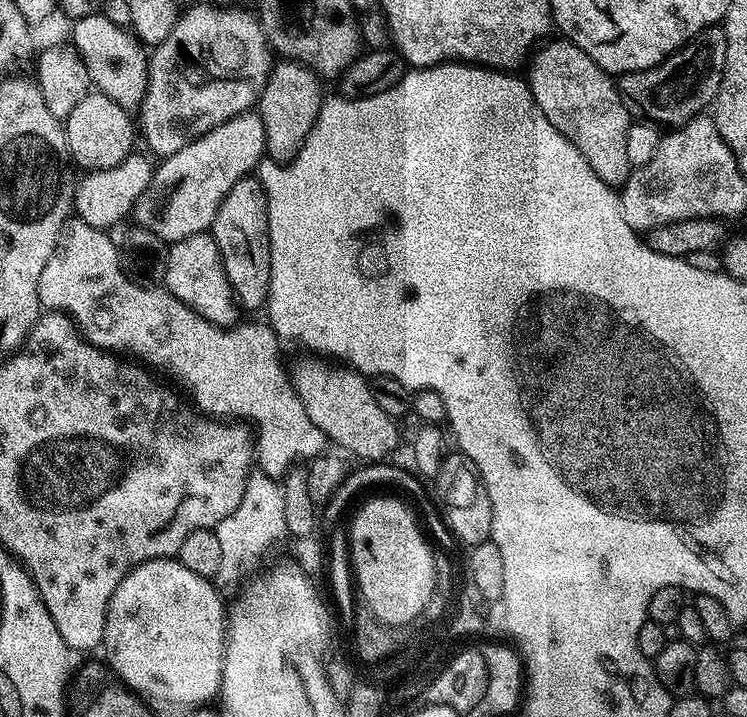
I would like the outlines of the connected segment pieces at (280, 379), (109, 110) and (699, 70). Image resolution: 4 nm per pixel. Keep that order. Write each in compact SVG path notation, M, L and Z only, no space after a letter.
M69 218L65 220L64 225L62 226L62 230L58 230L58 242L54 246L54 250L50 254L50 258L46 262L46 266L42 270L42 278L38 278L38 298L40 299L40 306L41 309L47 310L49 312L63 312L65 316L69 317L72 321L72 323L76 326L78 329L78 332L80 336L82 336L85 340L88 341L90 344L96 345L98 348L103 348L105 350L111 350L113 353L120 354L123 353L123 348L125 348L128 352L133 352L135 359L137 361L143 362L149 369L152 368L161 368L164 372L169 372L170 375L173 376L174 379L177 380L178 383L181 384L182 387L185 388L186 391L189 392L190 395L192 395L192 400L194 403L197 404L198 407L201 408L203 415L208 418L223 418L225 421L228 422L246 422L242 420L249 420L250 423L253 424L254 427L256 427L256 432L254 430L254 460L255 463L258 465L259 471L264 472L270 477L273 478L283 478L287 476L290 472L293 471L297 467L296 464L299 462L299 460L304 460L303 462L311 462L316 459L317 456L321 455L325 451L324 444L326 445L326 437L322 434L322 430L318 430L318 426L314 426L314 422L310 422L310 414L306 414L306 406L302 406L302 402L300 401L299 394L296 393L296 385L294 383L293 377L290 375L290 372L287 372L286 369L284 369L284 360L282 357L280 357L280 347L282 347L282 341L279 336L276 335L275 332L272 331L271 327L267 323L261 322L261 324L243 324L243 322L237 322L231 326L225 326L223 324L215 324L214 322L210 322L206 318L202 318L195 312L193 308L190 306L186 306L183 302L181 302L178 298L174 298L171 294L171 292L165 290L163 287L160 286L152 286L156 288L143 288L140 284L135 284L132 280L127 280L126 277L124 277L124 272L122 269L120 269L120 256L118 253L116 253L116 244L114 241L111 240L109 233L105 231L105 229L102 228L95 228L94 226L90 226L86 222L82 222L78 218Z
M95 90L74 106L74 110L66 121L68 133L68 152L72 156L73 165L77 169L97 172L98 170L110 170L118 166L128 156L133 155L132 132L134 136L134 120L128 117L129 109L125 105L106 98L106 94Z
M723 27L702 30L662 63L646 70L623 73L618 80L620 94L637 117L650 120L657 126L669 124L667 127L672 130L682 128L715 105L724 77L727 45Z

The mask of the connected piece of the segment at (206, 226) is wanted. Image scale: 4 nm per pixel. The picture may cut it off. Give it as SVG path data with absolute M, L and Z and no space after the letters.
M249 110L214 126L198 139L182 146L182 150L163 157L152 173L150 186L140 199L138 208L144 213L141 214L139 223L165 242L175 242L182 238L190 238L199 232L208 232L218 214L218 206L222 206L222 198L230 194L236 182L253 175L259 169L261 160L266 156L265 142L266 130L262 126L259 111Z

